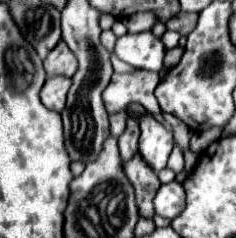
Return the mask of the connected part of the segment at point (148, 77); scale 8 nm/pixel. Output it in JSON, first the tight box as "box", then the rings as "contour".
{"box":[104,70,162,114],"contour":[[[132,70],[126,74],[114,72],[108,88],[104,90],[104,104],[108,114],[122,112],[132,102],[142,104],[152,114],[160,114],[162,110],[154,95],[159,81],[159,74],[150,70]]]}

